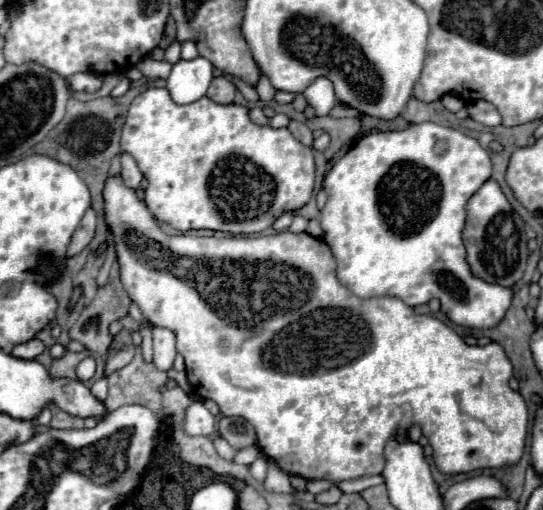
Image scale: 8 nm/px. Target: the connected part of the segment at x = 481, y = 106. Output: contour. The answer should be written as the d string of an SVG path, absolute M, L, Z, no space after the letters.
M484 100L471 102L467 105L467 111L473 120L485 126L495 127L502 122L502 118L496 108Z

